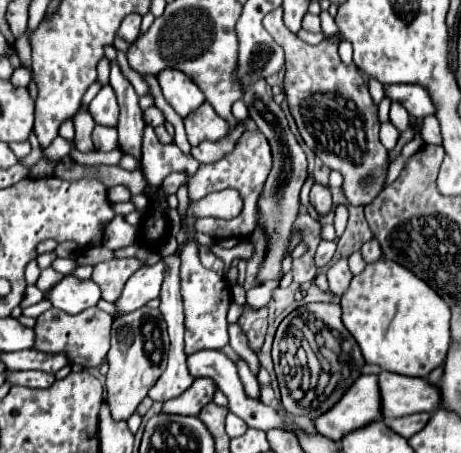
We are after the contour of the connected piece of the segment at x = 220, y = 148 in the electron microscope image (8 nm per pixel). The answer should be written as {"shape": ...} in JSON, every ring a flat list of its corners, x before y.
{"shape":[[238,123,234,127,234,131,230,135,226,135,226,137,222,137,220,141,216,141,216,143,206,141,206,143,202,143,198,147,192,147,192,157,198,163,214,163,214,161,218,161,220,157,224,157,234,147,234,143,242,135,242,131,244,131,244,127]]}

